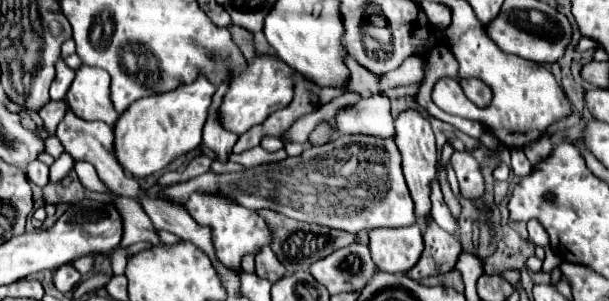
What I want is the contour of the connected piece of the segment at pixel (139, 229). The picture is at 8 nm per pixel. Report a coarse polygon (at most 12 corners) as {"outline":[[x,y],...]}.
{"outline":[[116,197],[128,247],[138,241],[162,245],[138,199]]}

